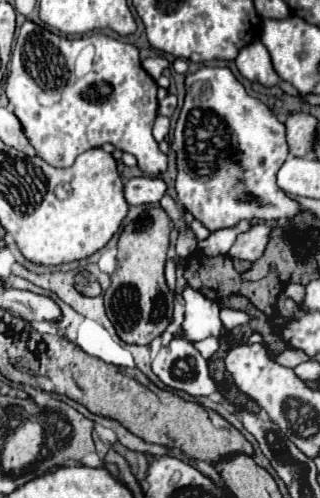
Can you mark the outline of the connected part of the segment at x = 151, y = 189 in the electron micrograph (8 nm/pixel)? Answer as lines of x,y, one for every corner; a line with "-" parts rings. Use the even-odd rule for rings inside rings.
133,177
125,181
123,195
129,205
143,205
143,203
159,203
165,195
165,183
161,179
149,177

